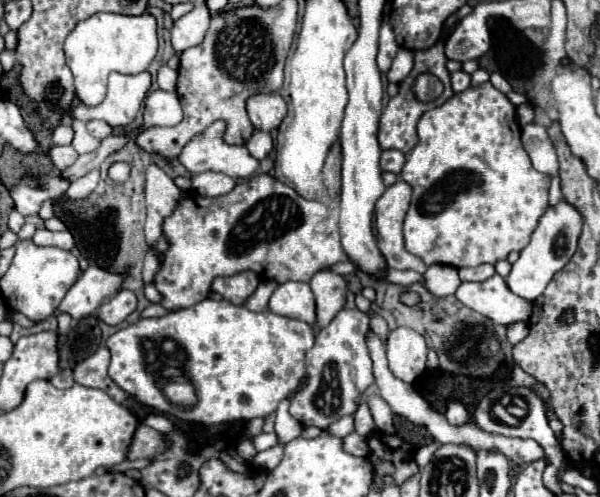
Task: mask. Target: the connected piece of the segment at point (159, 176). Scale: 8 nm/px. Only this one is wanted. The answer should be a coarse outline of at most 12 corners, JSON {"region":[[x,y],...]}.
{"region":[[156,164],[146,168],[150,250],[162,236],[162,216],[170,216],[186,192]]}

